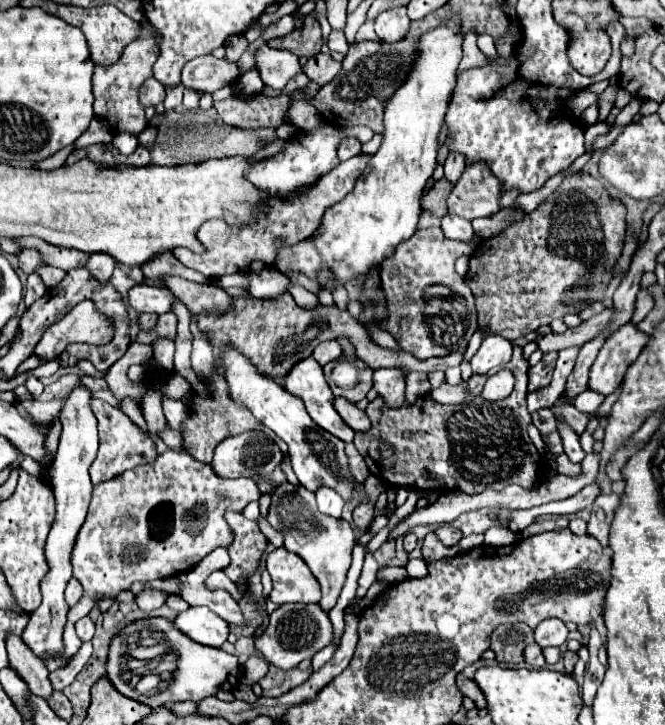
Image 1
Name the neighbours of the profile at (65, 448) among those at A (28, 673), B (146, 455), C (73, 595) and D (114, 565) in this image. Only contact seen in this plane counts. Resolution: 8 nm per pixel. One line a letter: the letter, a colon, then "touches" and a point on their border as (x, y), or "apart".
A: touches (31, 650)
B: touches (98, 440)
C: touches (64, 593)
D: touches (78, 531)

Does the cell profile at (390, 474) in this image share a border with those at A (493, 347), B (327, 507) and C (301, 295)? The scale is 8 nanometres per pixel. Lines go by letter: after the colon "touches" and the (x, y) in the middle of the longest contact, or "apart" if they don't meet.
A: touches (511, 357)
B: apart
C: apart

